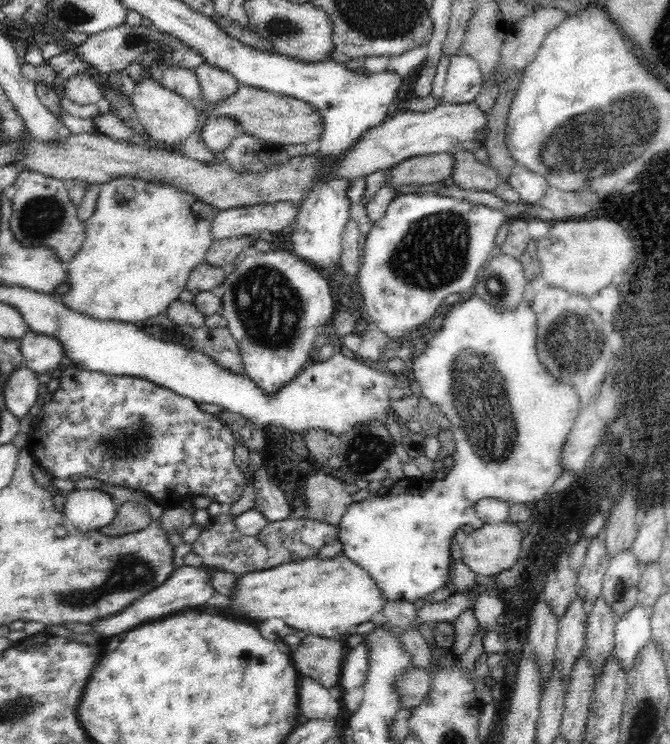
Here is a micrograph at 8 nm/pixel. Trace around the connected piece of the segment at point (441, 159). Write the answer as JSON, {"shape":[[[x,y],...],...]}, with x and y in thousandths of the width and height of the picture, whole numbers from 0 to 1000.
{"shape":[[[678,206],[642,207],[636,210],[618,210],[607,212],[585,224],[582,231],[573,230],[573,243],[582,243],[588,257],[593,258],[600,249],[633,249],[646,245],[660,245],[675,238],[678,228]]]}

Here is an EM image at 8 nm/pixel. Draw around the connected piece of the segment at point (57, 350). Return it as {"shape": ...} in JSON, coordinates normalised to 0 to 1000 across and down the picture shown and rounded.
{"shape":[[[43,445],[31,456],[30,470],[33,470],[33,484],[36,484],[34,492],[48,496],[57,504],[90,495],[90,484],[96,481],[96,466],[85,454],[69,449],[55,449],[54,446]]]}

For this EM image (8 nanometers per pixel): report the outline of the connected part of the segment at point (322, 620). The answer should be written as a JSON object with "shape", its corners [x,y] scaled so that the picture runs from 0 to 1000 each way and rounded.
{"shape":[[[472,746],[445,751],[443,754],[421,757],[400,766],[385,766],[358,772],[352,780],[349,798],[343,801],[343,812],[331,820],[334,824],[349,825],[358,831],[379,831],[379,836],[393,836],[406,829],[419,831],[422,836],[445,847],[449,853],[475,853],[493,858],[504,852],[512,853],[522,841],[543,839],[563,831],[573,817],[573,797],[552,776],[543,762],[528,757],[516,746],[500,749],[475,749]]]}

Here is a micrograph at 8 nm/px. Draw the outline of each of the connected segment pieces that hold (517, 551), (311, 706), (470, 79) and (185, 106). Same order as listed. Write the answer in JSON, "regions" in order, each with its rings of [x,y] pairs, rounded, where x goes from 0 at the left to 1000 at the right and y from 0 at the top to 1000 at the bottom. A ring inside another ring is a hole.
{"regions":[[[[758,699],[745,703],[724,703],[716,710],[696,718],[690,731],[690,754],[715,776],[737,776],[749,767],[764,763],[779,741],[779,712],[770,703]]],[[[449,906],[445,911],[445,952],[446,960],[466,968],[501,965],[509,960],[506,934]]],[[[675,74],[663,110],[663,137],[690,140],[707,136],[721,108],[722,99],[703,75]]],[[[218,102],[203,112],[196,136],[201,151],[218,179],[236,191],[257,196],[258,192],[273,191],[296,169],[297,148],[290,137],[267,128],[263,122],[251,120],[242,110]]]]}

